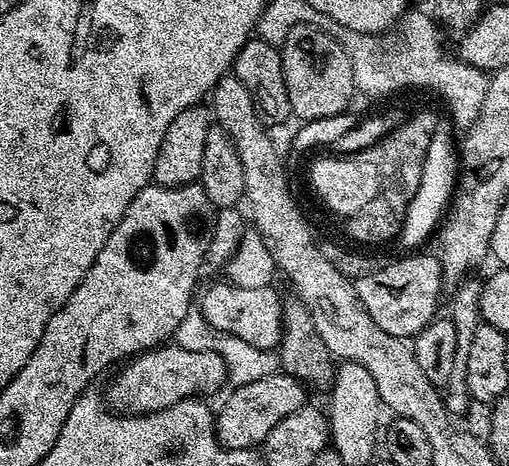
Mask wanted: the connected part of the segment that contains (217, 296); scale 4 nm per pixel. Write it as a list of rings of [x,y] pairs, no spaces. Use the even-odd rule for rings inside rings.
[[[222,280],[209,287],[203,299],[201,294],[197,308],[214,330],[237,336],[237,340],[245,340],[245,344],[253,344],[253,348],[275,350],[283,336],[283,302],[275,289],[274,285],[258,289],[241,288]]]

